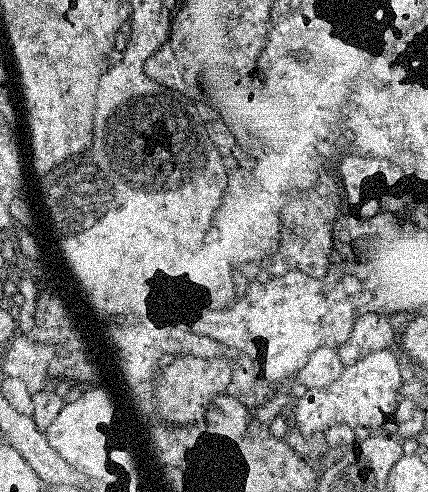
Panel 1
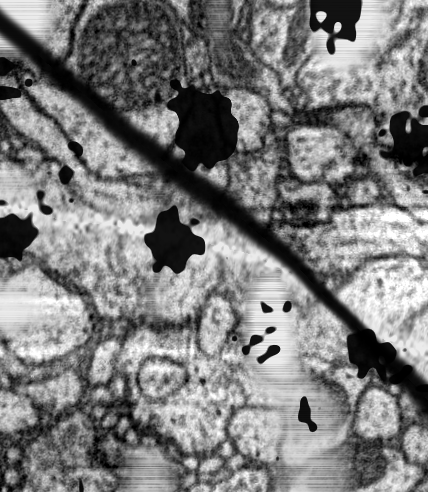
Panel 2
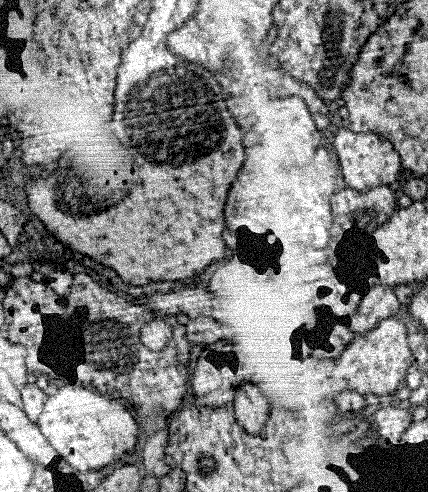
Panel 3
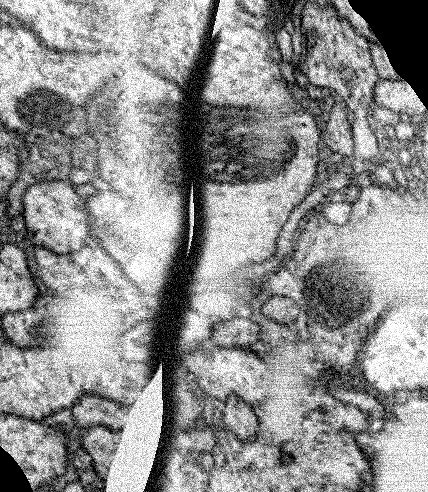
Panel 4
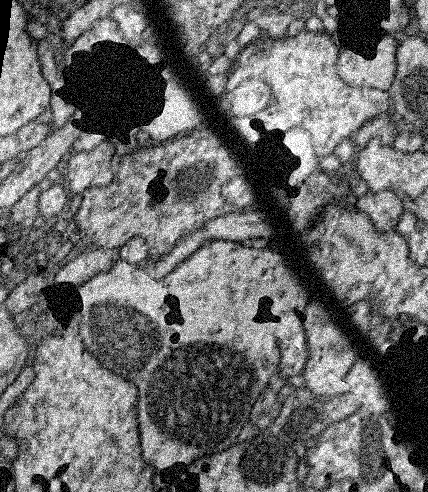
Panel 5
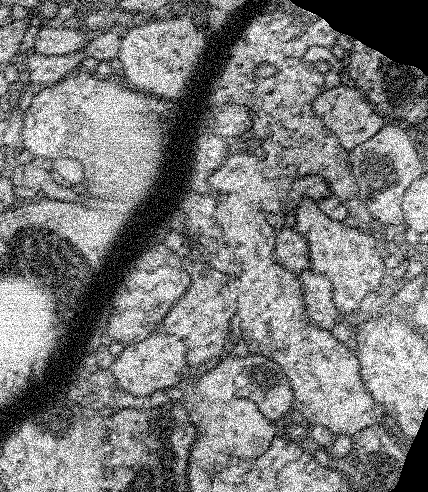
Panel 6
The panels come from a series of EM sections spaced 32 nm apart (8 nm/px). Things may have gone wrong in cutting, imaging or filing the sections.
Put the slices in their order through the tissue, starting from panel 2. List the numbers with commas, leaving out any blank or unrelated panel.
2, 5, 1, 3, 4, 6

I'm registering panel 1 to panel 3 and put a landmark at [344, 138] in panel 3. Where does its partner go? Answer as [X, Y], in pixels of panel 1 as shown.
[350, 164]

